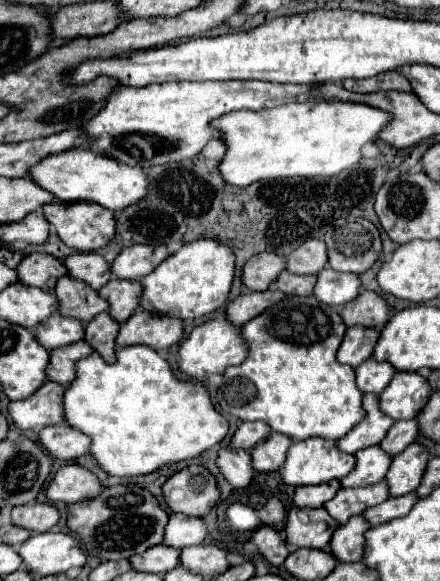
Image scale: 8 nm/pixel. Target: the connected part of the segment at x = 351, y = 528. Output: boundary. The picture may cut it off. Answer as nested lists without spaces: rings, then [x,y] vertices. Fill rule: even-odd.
[[[361,516],[349,518],[347,524],[339,526],[329,542],[329,552],[339,558],[341,562],[359,562],[363,558],[363,546],[365,546],[365,530],[367,522]]]

